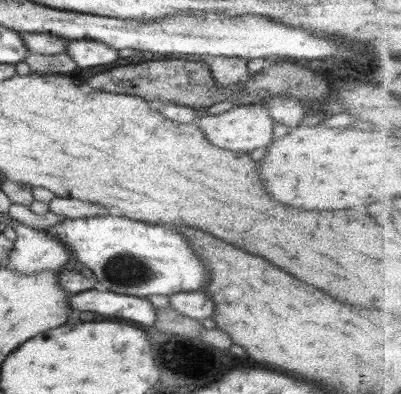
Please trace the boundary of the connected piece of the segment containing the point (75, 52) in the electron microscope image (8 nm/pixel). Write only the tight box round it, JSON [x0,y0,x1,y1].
[66,38,119,69]

